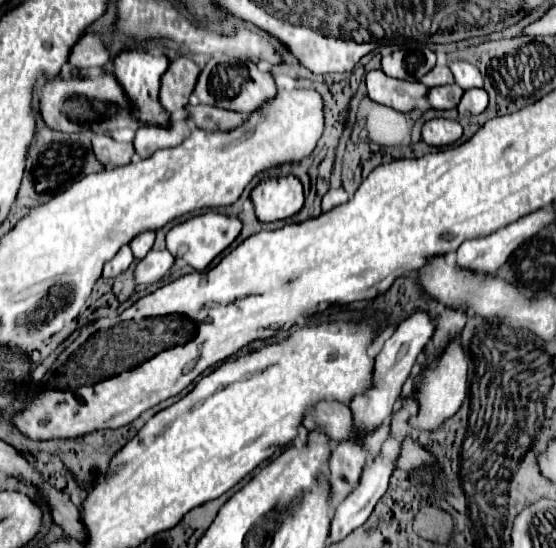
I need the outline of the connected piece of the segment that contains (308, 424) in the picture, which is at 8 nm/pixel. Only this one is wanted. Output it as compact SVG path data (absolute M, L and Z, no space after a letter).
M321 400L317 406L305 412L305 418L301 424L307 430L321 426L331 436L331 440L345 440L353 436L351 412L345 404L335 400Z

